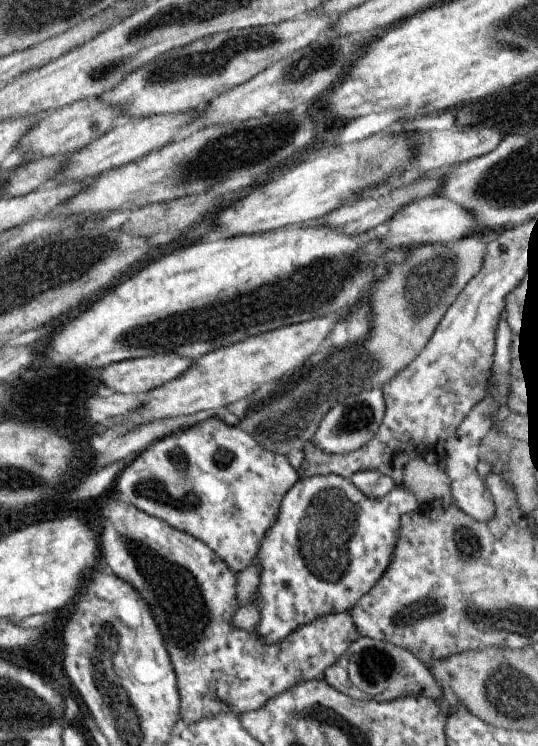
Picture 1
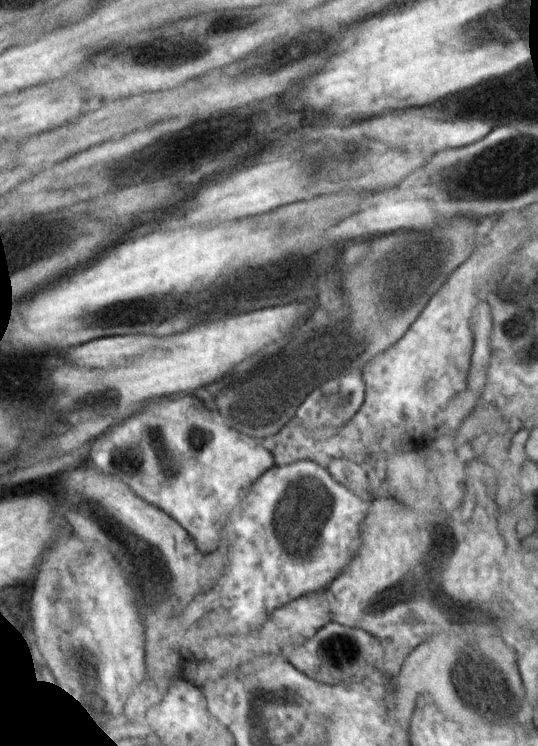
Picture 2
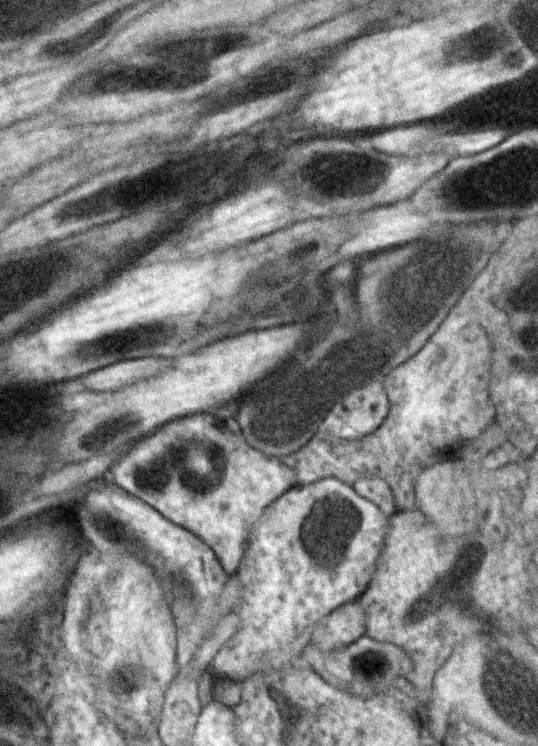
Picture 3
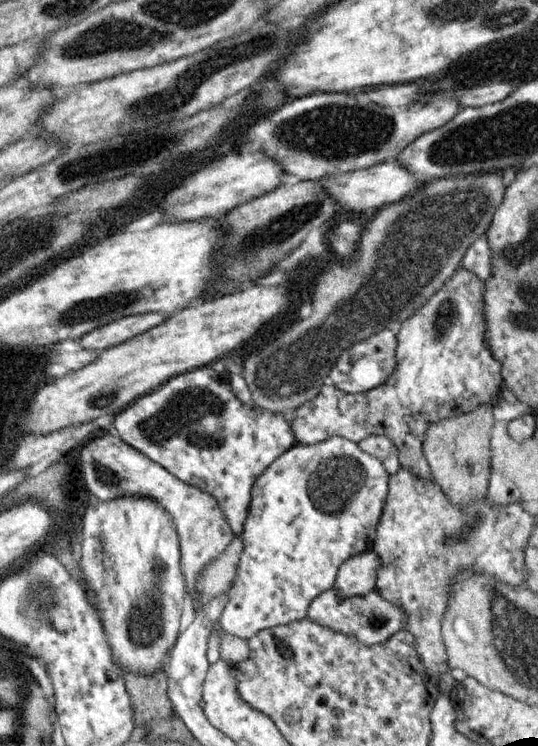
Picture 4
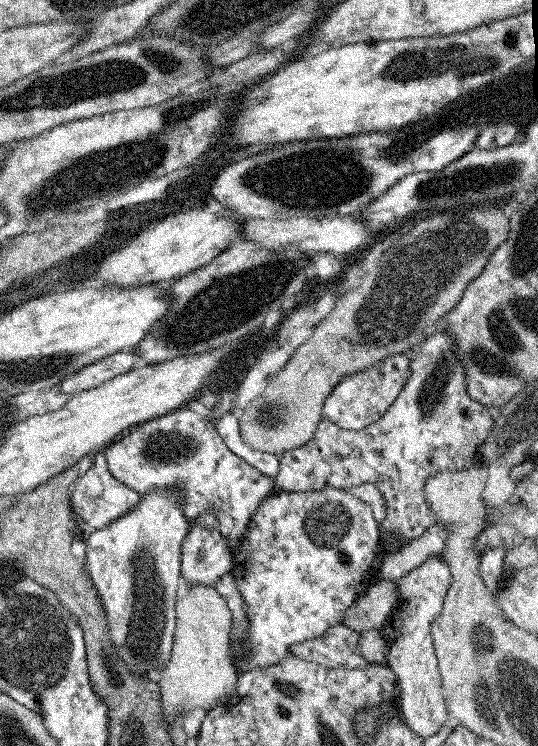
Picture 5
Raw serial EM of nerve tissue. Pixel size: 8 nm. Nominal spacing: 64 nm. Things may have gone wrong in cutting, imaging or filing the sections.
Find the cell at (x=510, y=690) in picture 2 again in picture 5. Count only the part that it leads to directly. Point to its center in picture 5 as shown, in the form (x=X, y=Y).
(x=498, y=681)

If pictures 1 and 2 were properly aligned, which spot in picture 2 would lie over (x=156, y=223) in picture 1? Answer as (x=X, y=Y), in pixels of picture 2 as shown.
(x=142, y=201)

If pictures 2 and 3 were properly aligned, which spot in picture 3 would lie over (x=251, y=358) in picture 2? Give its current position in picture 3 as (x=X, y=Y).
(x=271, y=376)

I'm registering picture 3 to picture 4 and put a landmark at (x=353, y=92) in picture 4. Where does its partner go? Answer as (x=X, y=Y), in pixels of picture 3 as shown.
(x=349, y=136)

